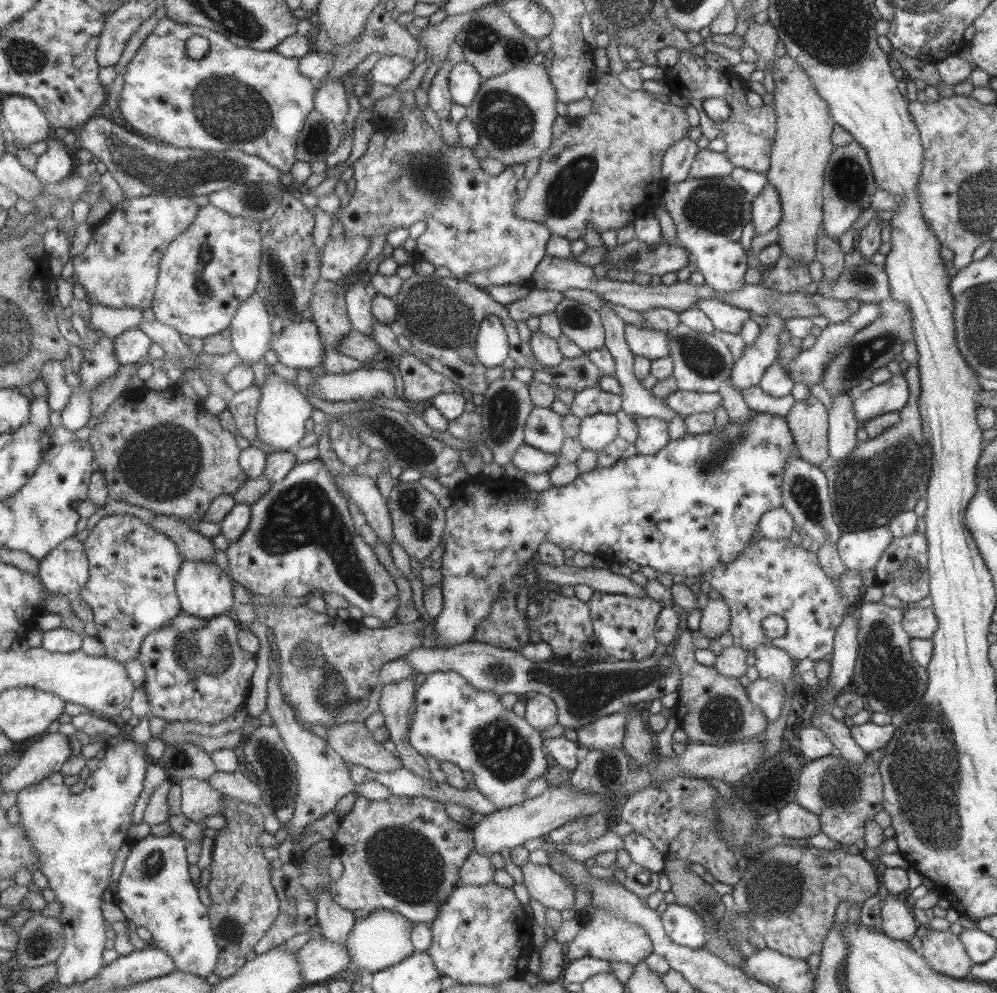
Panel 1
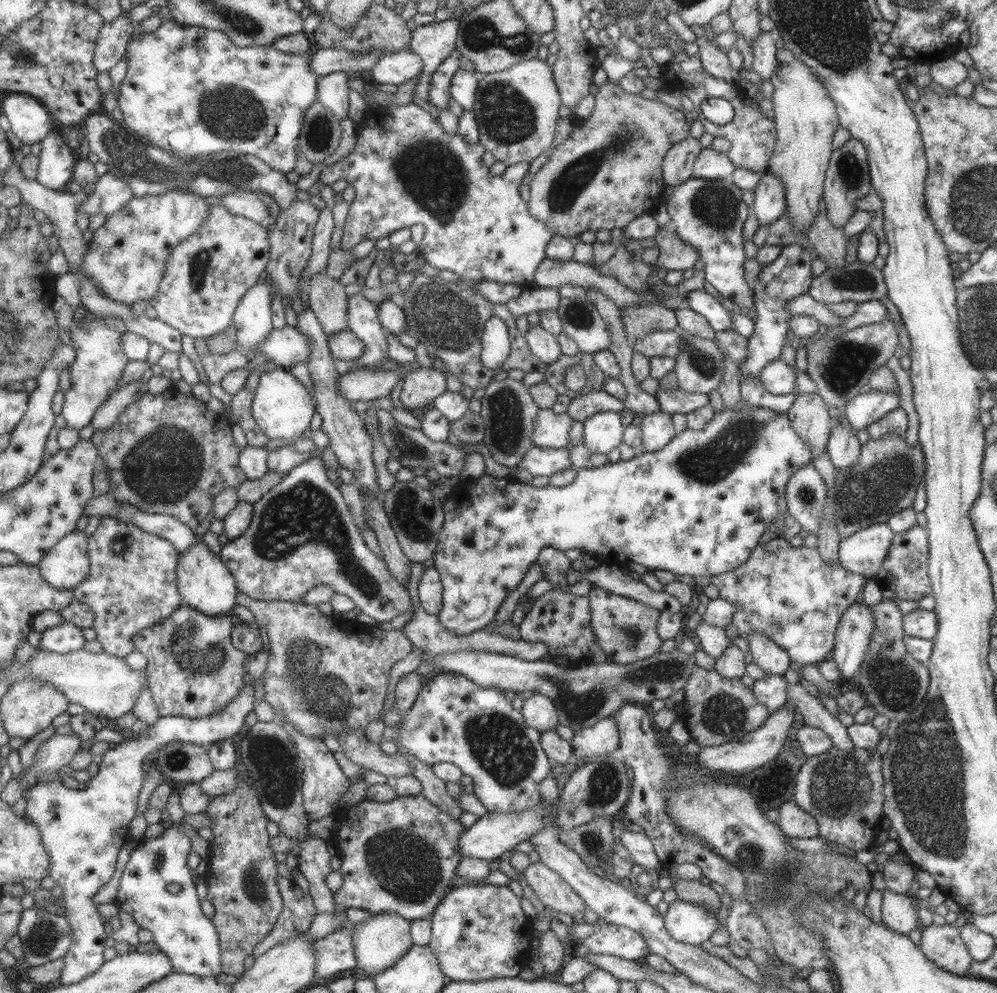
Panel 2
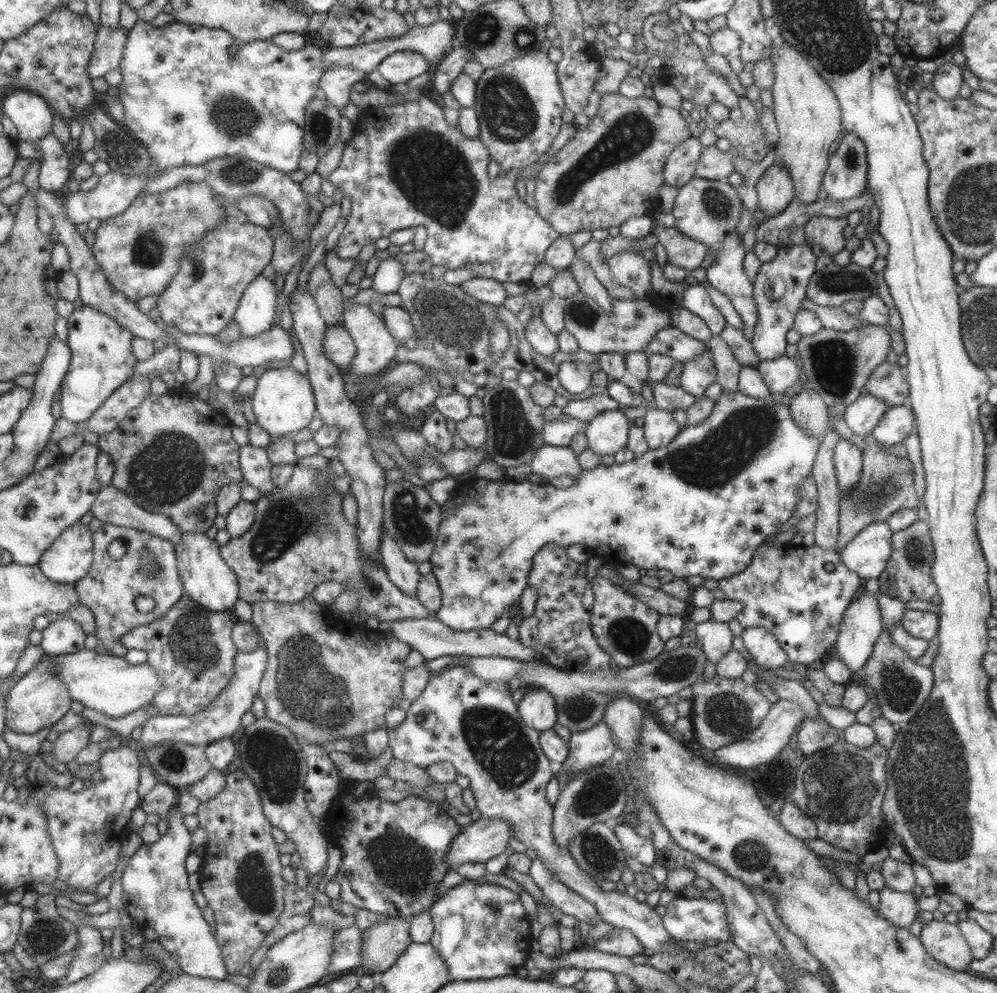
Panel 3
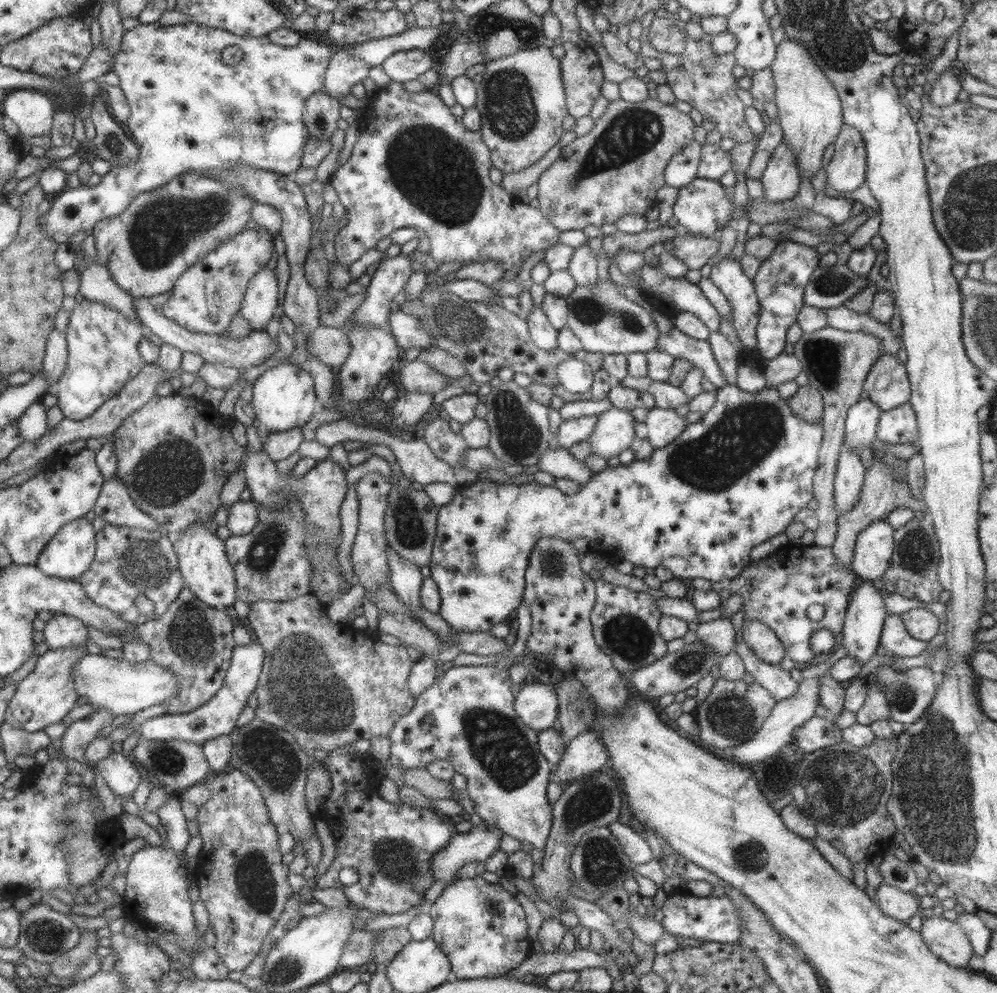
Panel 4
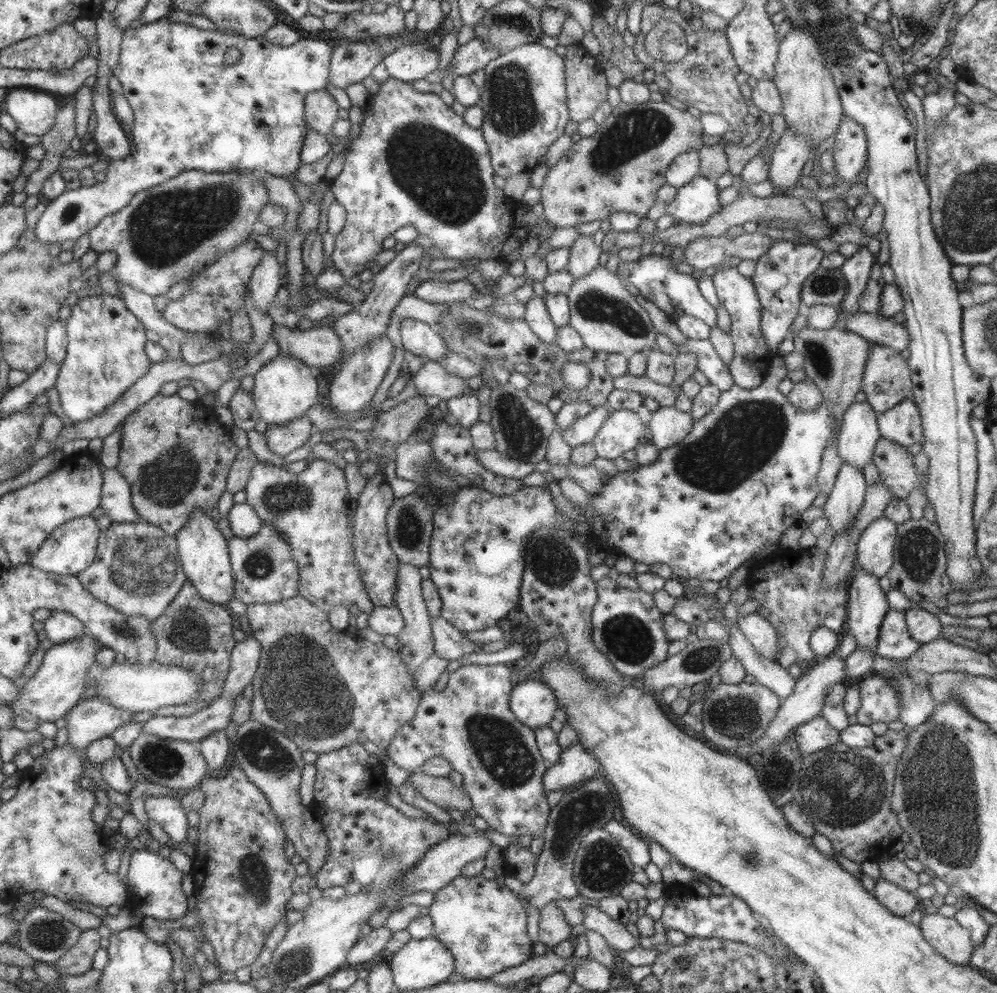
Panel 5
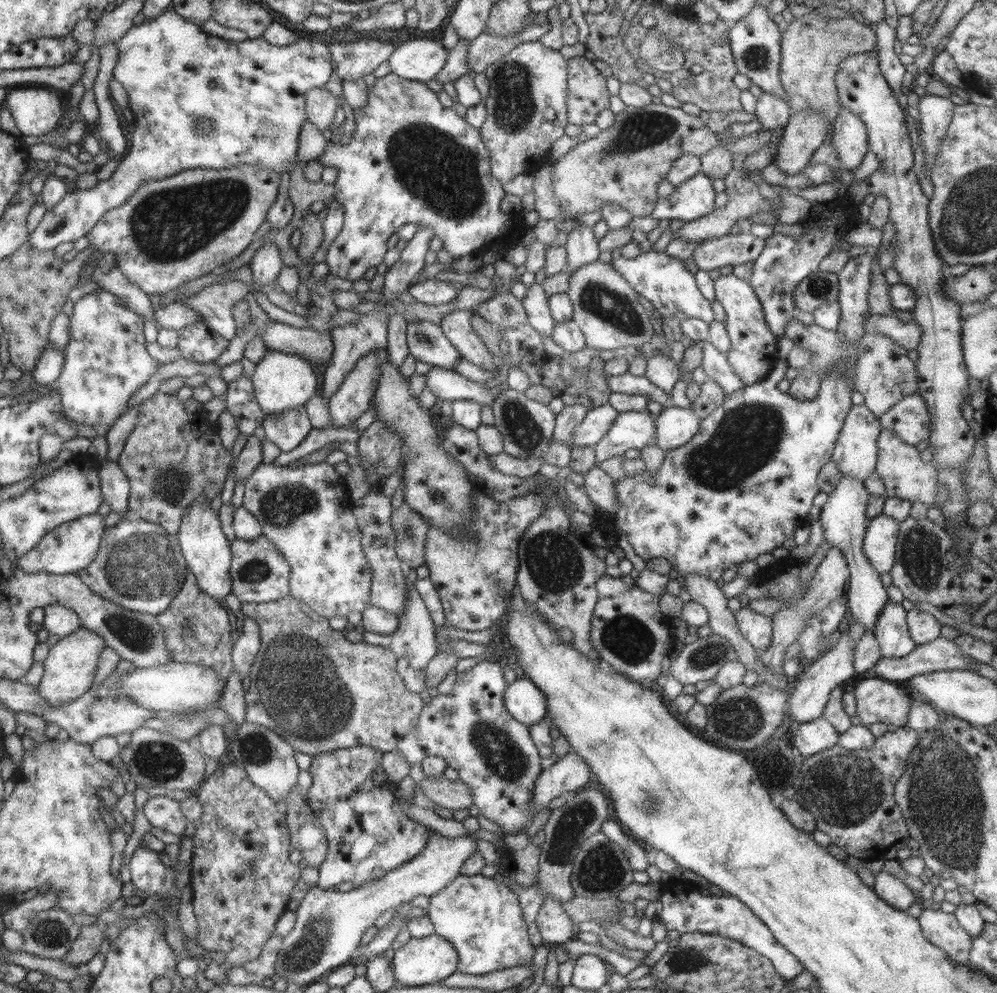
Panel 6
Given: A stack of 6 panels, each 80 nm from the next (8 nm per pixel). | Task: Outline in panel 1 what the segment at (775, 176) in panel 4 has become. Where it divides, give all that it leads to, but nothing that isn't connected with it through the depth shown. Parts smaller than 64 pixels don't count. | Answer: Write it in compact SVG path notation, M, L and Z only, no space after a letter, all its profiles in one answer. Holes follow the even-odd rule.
M767 181L751 201L753 236L765 234L776 227L781 217L781 205L776 188Z

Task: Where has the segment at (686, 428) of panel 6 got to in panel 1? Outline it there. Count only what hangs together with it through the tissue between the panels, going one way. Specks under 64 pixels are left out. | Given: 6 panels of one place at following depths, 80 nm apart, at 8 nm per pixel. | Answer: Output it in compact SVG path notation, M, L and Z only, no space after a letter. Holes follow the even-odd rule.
M634 416L637 425L638 435L634 442L639 455L655 454L661 450L670 439L668 433L668 422L657 417L637 417Z

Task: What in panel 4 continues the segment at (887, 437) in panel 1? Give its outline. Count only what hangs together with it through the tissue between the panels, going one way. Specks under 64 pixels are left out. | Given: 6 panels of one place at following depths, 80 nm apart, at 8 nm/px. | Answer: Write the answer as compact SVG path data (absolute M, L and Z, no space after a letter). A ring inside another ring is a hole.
M873 458L871 467L864 472L864 481L857 503L855 503L855 506L849 512L844 512L836 518L835 538L833 544L830 546L836 562L840 566L849 567L859 532L867 528L868 524L874 523L875 521L883 521L889 512L893 511L893 508L899 508L901 506L905 506L905 508L909 508L913 512L925 509L925 504L923 504L922 500L914 500L910 496L906 480L896 480L890 474L890 470L888 473L888 468L882 462L877 462Z

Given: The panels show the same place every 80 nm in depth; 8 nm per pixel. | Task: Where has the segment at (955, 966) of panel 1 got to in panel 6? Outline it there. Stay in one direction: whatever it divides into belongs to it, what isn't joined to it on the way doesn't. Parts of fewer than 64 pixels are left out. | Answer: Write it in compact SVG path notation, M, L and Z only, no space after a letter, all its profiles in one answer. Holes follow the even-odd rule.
M921 908L918 923L922 935L958 963L968 962L972 938L963 930L951 913L940 909Z

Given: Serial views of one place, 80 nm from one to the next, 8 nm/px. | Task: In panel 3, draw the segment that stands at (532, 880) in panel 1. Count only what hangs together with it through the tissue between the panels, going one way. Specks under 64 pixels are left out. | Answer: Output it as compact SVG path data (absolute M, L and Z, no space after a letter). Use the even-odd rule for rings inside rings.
M535 857L530 864L528 875L543 893L542 902L553 905L565 914L574 916L578 922L599 922L595 905L569 890L555 875Z

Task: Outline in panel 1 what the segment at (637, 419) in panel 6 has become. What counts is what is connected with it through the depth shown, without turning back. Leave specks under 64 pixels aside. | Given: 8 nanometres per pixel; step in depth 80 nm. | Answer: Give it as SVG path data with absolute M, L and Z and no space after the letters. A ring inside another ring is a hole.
M595 413L579 425L576 439L585 450L599 452L618 435L618 418L614 414Z

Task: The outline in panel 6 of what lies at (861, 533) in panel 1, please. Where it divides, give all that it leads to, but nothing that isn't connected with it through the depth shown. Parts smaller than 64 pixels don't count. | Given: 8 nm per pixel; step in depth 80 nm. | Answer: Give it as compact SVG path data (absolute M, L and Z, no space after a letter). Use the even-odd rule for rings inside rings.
M883 513L868 521L862 540L863 552L879 574L889 572L893 566L898 526L898 520Z

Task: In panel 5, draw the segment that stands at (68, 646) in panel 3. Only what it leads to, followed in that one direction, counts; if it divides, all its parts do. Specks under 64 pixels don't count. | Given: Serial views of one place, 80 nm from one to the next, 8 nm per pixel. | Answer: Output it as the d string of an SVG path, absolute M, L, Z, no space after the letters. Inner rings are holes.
M53 609L42 624L46 638L53 644L68 643L84 633L83 623L64 610Z

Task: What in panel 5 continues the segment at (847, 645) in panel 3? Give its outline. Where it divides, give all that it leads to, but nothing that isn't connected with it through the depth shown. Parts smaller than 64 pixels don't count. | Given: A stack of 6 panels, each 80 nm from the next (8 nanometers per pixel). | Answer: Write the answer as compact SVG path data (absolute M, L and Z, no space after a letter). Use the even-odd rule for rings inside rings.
M856 554L854 557L851 581L847 588L847 633L855 638L857 647L874 652L881 620L890 606L877 583L878 578L861 568Z

